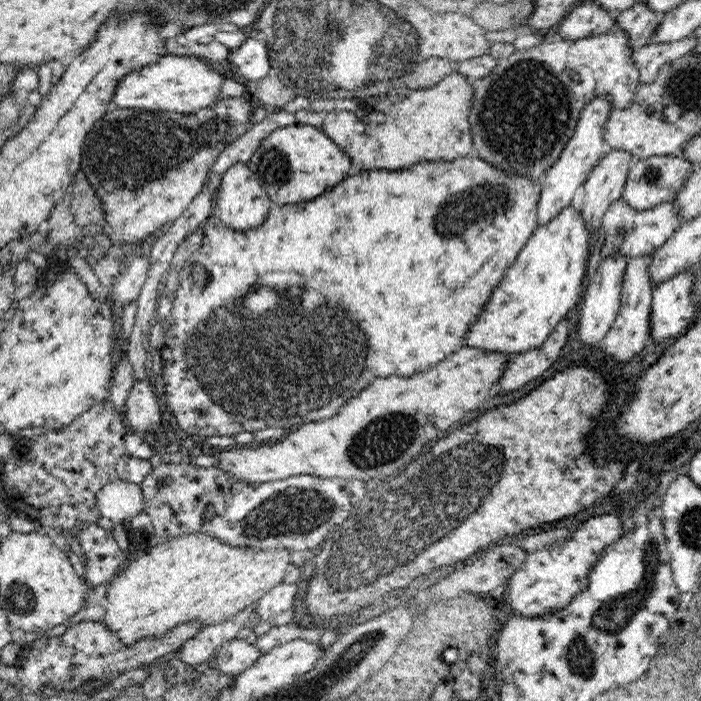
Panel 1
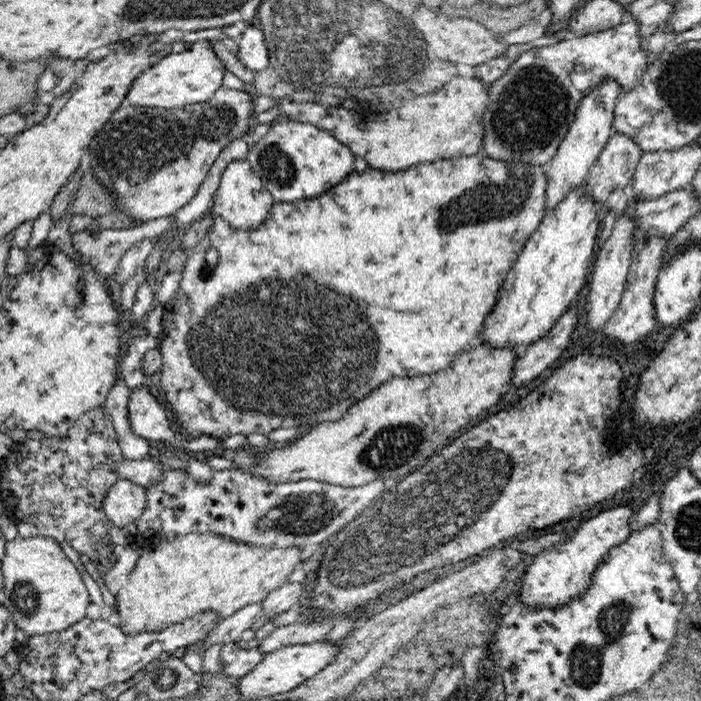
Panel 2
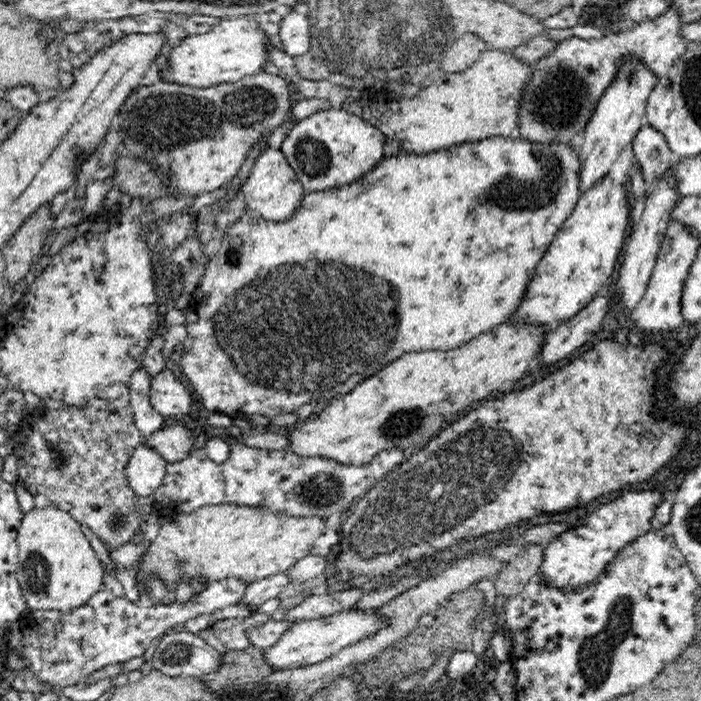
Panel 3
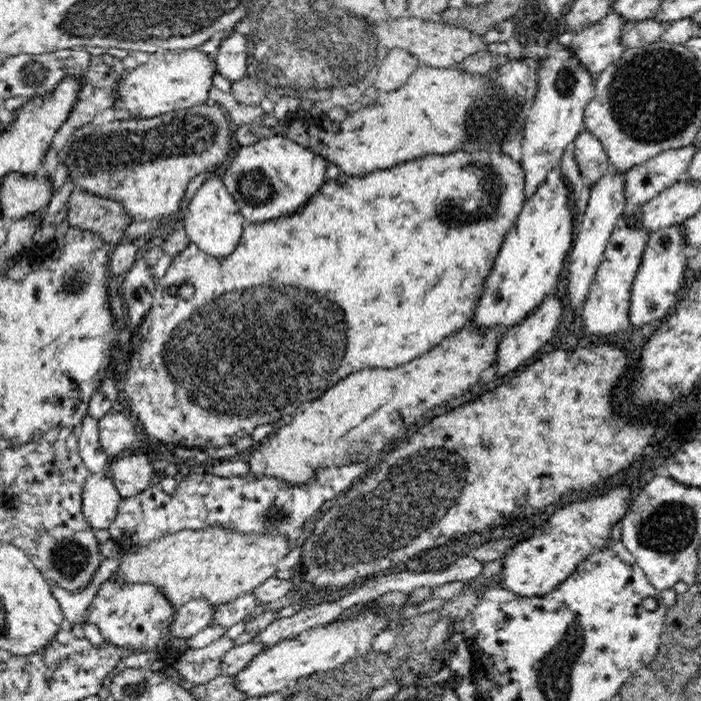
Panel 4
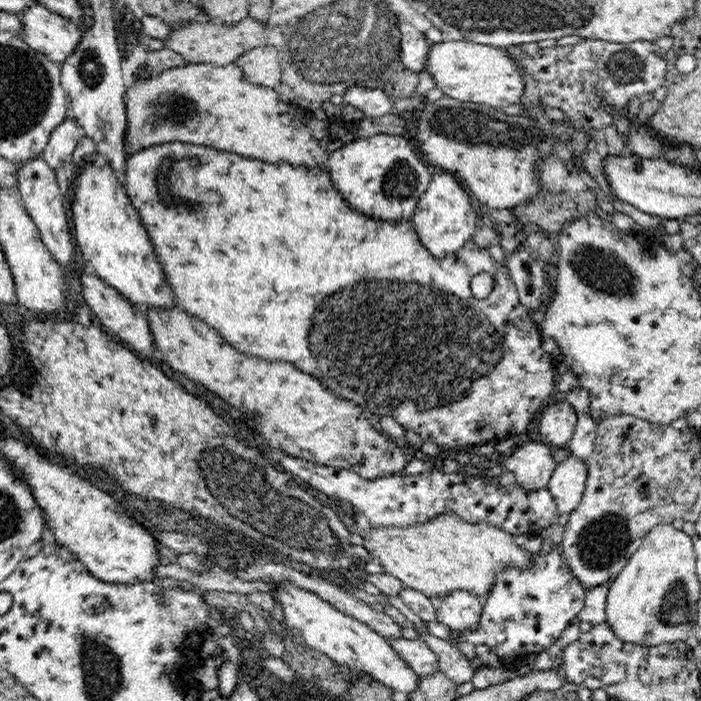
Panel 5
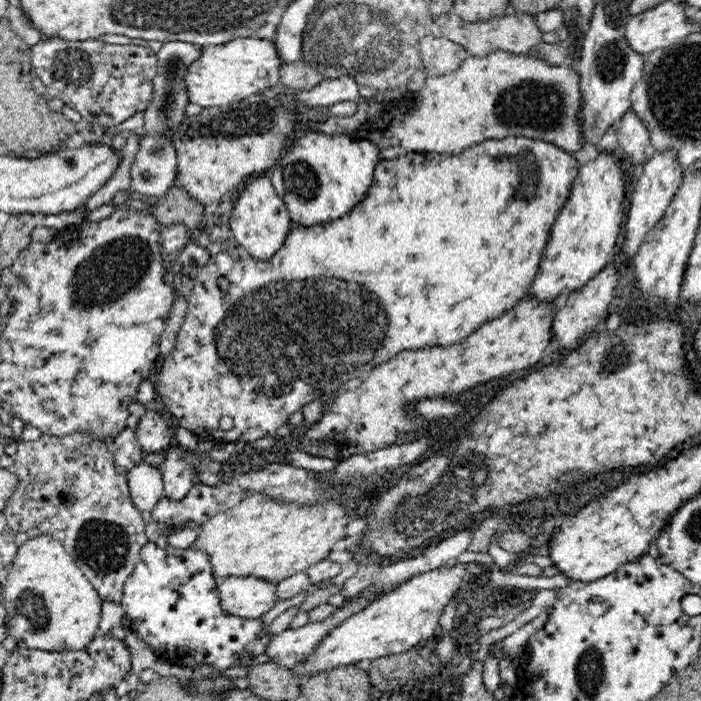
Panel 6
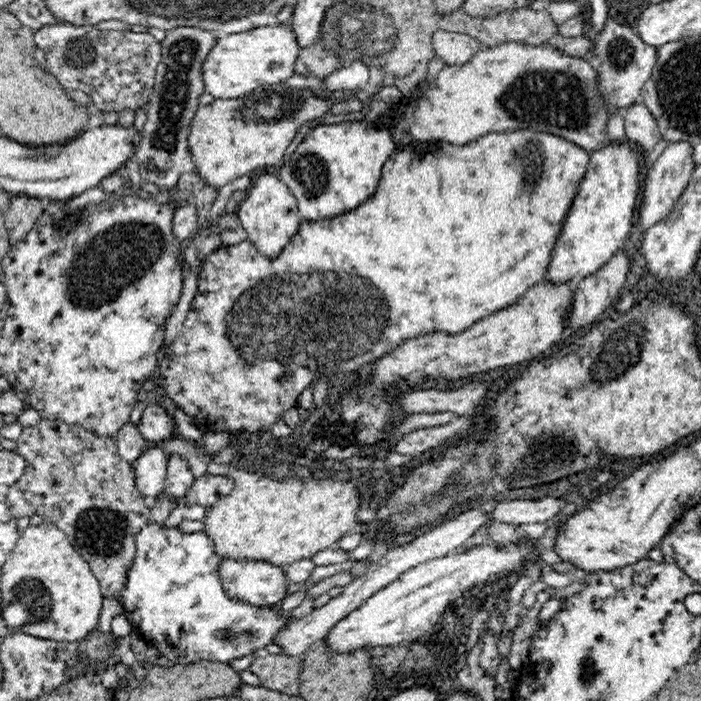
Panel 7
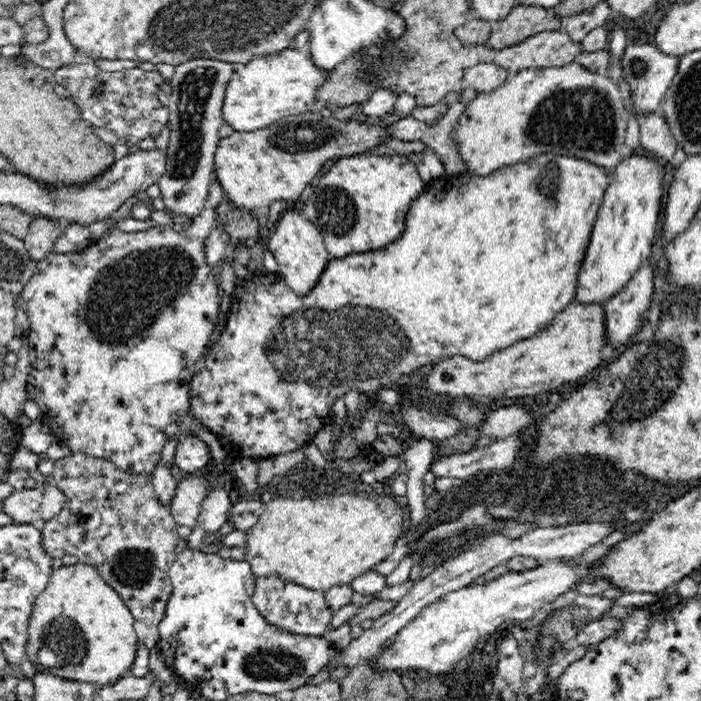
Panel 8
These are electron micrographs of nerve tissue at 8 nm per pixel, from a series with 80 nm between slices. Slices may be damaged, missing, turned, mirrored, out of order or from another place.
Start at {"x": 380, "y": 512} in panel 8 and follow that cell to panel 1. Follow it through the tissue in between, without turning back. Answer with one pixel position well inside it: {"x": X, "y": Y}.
{"x": 192, "y": 579}

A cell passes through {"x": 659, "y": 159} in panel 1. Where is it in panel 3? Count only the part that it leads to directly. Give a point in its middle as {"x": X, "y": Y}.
{"x": 697, "y": 175}

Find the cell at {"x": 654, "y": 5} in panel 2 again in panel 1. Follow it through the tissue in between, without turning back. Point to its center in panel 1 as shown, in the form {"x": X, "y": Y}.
{"x": 639, "y": 23}

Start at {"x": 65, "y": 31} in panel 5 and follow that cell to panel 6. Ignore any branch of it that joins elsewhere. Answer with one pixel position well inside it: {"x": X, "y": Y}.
{"x": 666, "y": 25}

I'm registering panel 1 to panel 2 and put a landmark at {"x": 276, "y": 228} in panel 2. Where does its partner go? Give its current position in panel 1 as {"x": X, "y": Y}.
{"x": 276, "y": 234}

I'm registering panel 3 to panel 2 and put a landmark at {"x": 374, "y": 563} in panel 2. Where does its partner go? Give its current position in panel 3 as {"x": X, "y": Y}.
{"x": 385, "y": 543}

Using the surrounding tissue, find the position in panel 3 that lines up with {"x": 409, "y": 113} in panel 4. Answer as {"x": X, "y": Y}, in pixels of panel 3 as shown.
{"x": 476, "y": 93}

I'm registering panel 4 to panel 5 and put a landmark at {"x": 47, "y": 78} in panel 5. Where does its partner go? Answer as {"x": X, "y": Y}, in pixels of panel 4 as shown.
{"x": 611, "y": 83}

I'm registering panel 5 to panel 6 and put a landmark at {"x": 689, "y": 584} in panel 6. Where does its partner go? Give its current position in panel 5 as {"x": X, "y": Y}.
{"x": 1, "y": 583}

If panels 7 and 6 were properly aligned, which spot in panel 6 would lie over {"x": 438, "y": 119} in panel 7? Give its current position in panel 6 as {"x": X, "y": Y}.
{"x": 431, "y": 126}

